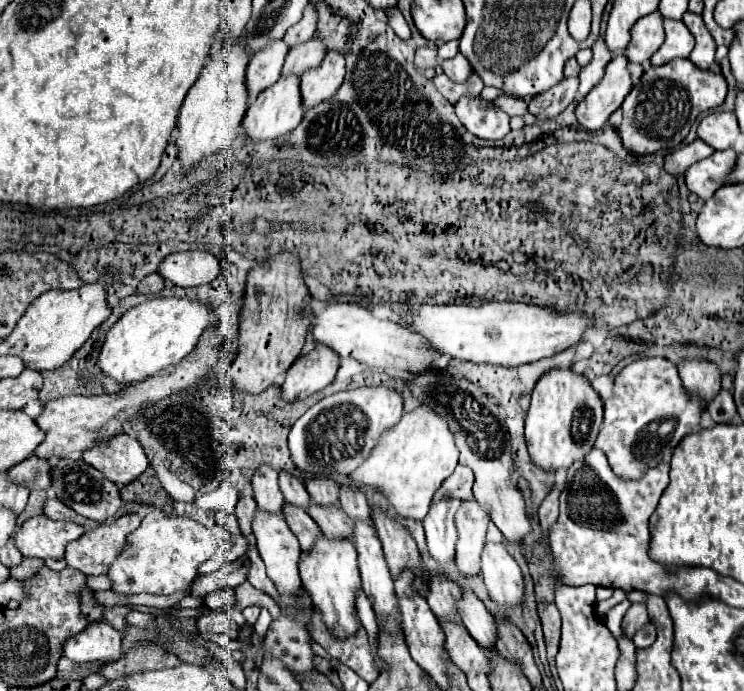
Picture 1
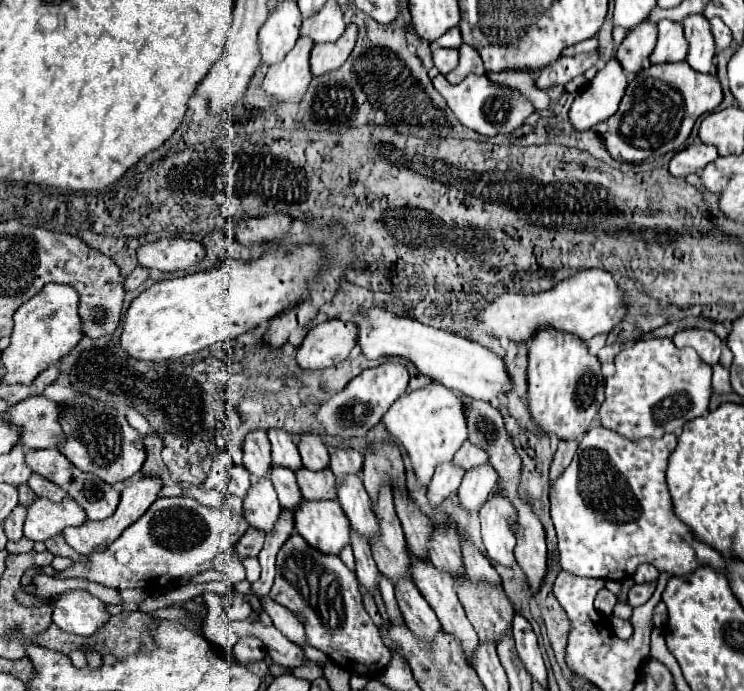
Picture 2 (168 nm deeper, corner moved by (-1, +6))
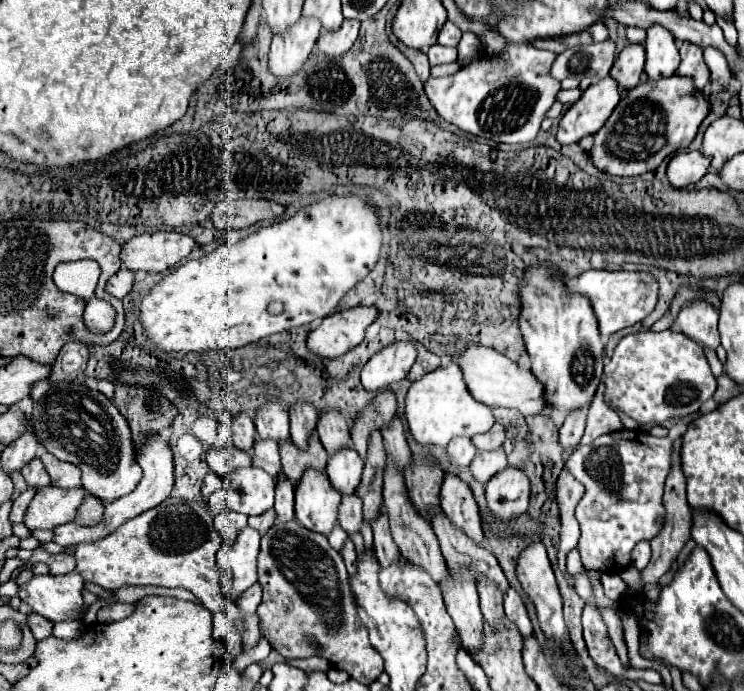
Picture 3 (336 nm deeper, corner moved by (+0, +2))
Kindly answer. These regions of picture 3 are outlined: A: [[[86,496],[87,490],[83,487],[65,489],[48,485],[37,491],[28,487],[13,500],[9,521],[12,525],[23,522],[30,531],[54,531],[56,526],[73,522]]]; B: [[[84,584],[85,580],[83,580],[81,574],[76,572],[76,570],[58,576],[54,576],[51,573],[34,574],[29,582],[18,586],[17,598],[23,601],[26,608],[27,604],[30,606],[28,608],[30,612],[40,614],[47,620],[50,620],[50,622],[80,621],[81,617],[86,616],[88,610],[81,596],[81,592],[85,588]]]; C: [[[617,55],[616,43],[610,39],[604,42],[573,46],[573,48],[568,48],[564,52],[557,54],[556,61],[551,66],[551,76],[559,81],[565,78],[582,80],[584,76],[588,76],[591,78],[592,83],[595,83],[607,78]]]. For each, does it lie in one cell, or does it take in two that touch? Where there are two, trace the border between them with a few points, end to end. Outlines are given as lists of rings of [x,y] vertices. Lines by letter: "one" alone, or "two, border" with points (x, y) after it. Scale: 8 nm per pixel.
A: two, border (36, 491), (25, 509), (23, 521)
B: one
C: one

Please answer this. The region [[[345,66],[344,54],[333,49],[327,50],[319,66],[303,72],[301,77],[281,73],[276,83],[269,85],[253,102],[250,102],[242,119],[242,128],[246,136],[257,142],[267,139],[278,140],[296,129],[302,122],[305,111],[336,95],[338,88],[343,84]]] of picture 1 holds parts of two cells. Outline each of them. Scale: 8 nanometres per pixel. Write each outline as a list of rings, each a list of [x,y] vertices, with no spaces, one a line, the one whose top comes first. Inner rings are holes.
[[[327,50],[324,60],[316,68],[301,76],[301,100],[305,111],[336,95],[345,77],[346,60],[342,52]]]
[[[281,73],[280,79],[276,83],[260,92],[258,97],[250,102],[244,119],[242,119],[242,128],[246,136],[257,142],[267,139],[278,140],[291,130],[296,129],[305,114],[303,100],[301,100],[300,83],[301,77]]]

